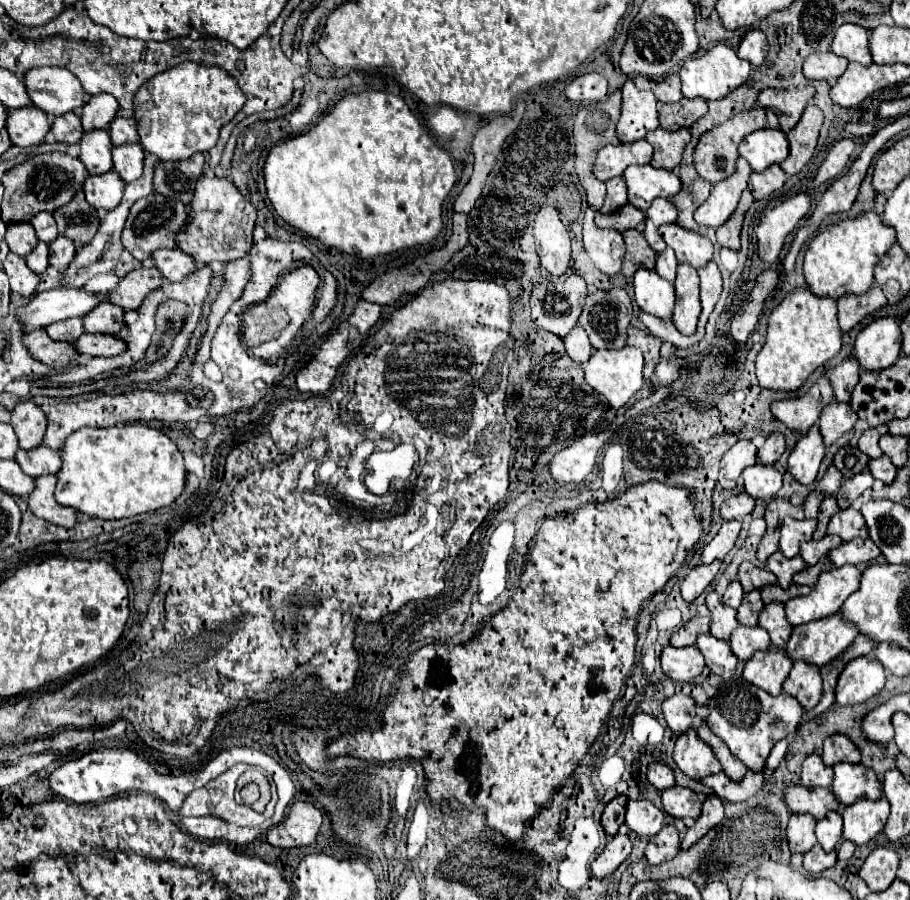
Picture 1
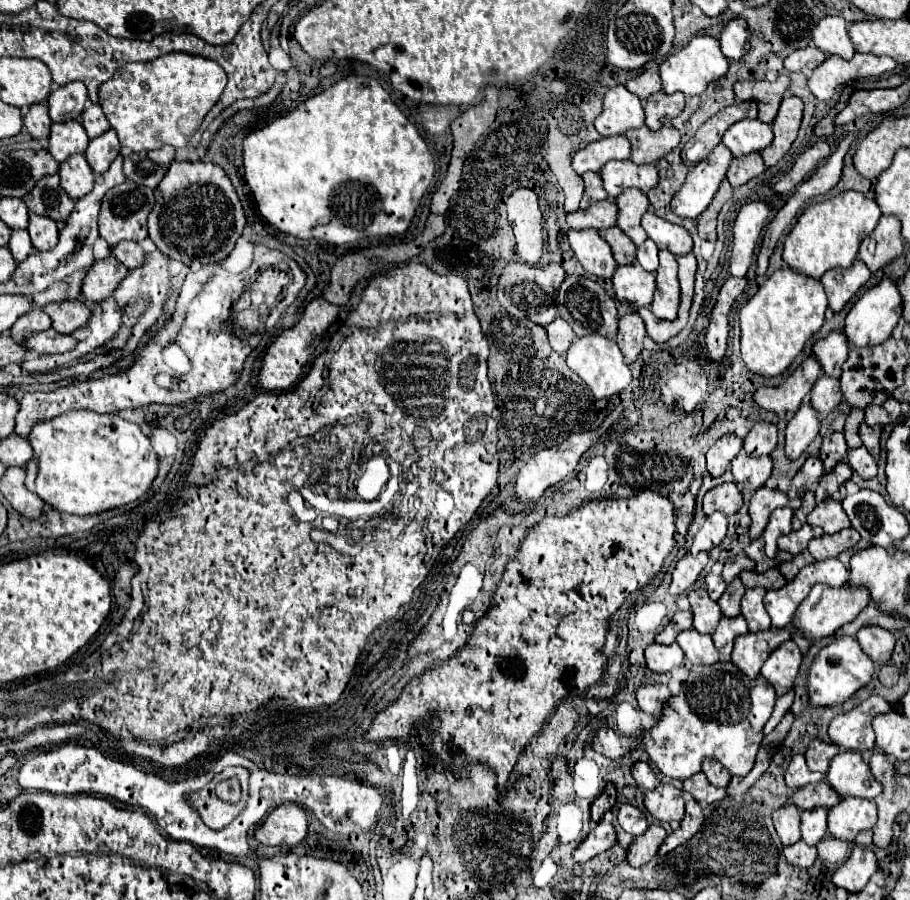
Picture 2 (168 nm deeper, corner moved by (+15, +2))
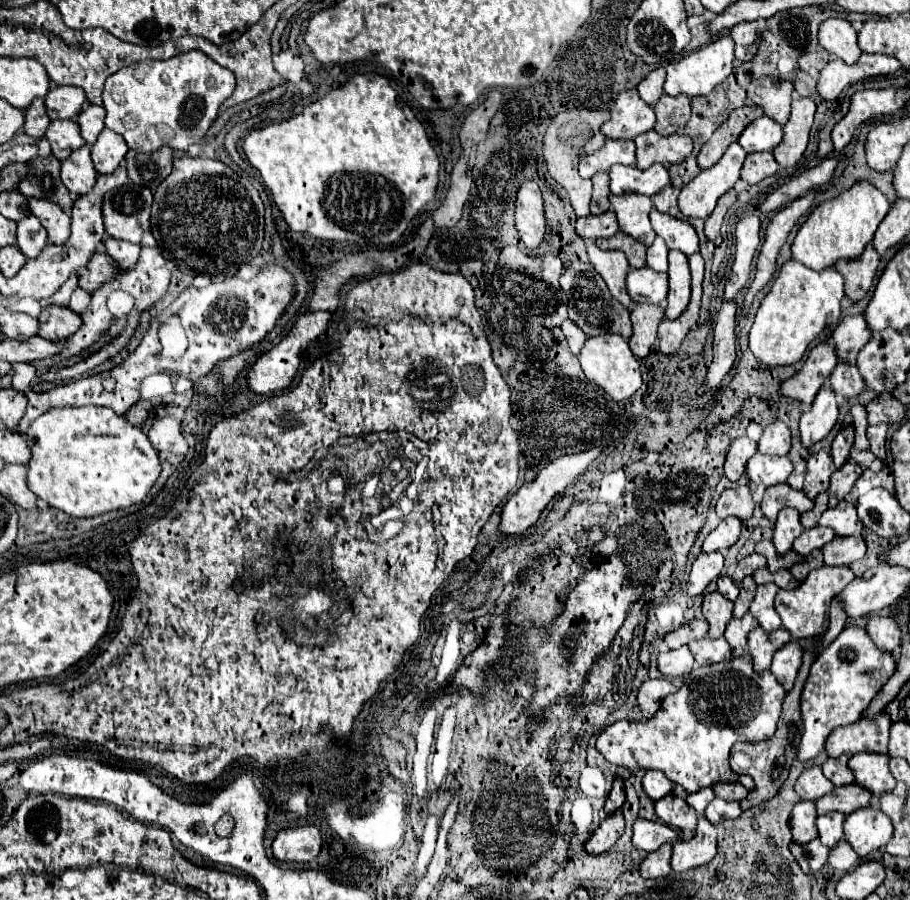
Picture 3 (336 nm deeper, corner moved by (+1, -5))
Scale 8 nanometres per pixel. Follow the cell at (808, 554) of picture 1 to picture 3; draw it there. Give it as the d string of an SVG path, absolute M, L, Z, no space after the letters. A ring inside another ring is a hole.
M816 525L812 529L804 529L804 533L794 541L794 551L800 555L810 555L814 549L822 549L828 541L832 541L836 535L828 527Z

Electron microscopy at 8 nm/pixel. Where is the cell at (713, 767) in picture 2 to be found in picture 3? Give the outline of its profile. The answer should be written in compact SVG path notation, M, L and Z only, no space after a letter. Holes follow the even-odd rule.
M718 783L718 785L712 785L712 791L716 797L724 801L742 801L748 795L748 789L738 783Z

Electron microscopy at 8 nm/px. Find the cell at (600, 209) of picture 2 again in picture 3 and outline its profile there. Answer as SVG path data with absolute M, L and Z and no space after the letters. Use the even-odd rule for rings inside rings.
M606 211L602 215L588 215L576 219L576 233L582 239L594 241L598 237L612 237L618 233L618 221L612 211Z

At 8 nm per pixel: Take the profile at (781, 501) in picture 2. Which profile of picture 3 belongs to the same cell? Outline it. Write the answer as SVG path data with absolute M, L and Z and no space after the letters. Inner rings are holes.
M782 483L782 485L774 485L774 487L766 489L760 507L762 507L762 513L774 523L780 509L794 507L794 509L798 509L802 513L802 511L812 509L814 501L808 499L804 491L796 491L788 483Z

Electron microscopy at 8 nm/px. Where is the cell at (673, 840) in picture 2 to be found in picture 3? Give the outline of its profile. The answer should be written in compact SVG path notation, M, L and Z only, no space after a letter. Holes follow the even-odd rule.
M698 819L696 833L690 841L678 841L672 847L672 871L682 873L708 865L716 855L716 827L706 819Z

